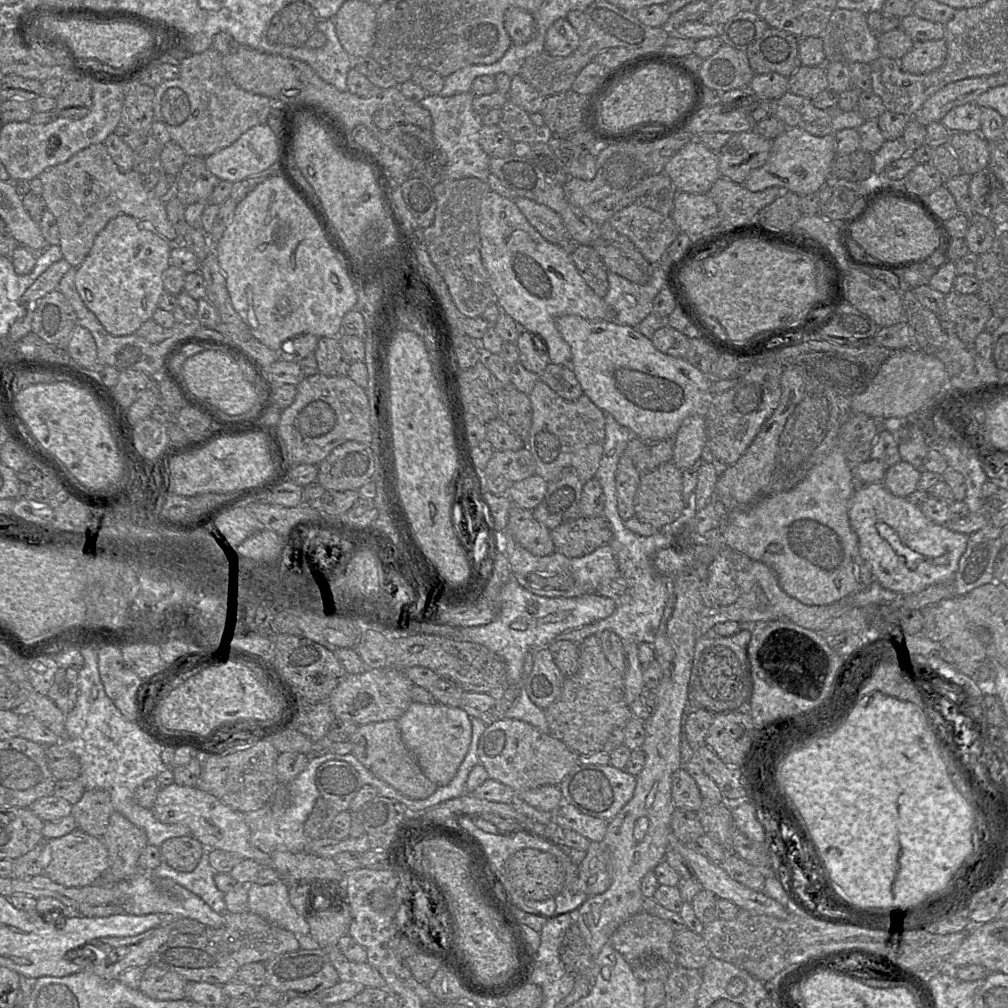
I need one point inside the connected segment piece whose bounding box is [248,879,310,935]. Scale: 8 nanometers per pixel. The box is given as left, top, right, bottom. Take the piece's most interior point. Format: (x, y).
(271, 902)

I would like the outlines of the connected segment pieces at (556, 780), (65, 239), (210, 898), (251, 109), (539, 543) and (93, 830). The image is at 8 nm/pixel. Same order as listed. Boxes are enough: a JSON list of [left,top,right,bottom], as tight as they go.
[[477,718,578,792],[38,143,179,267],[146,847,226,913],[154,48,275,157],[507,505,556,556],[71,788,113,837]]

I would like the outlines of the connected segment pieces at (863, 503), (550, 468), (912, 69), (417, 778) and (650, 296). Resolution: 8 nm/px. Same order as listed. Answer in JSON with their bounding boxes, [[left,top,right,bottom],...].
[[848,482,969,596],[526,379,605,482],[899,39,946,74],[350,720,437,800],[604,266,665,327]]

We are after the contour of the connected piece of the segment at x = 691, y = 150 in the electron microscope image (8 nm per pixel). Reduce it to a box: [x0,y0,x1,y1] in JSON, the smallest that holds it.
[663,140,721,194]

